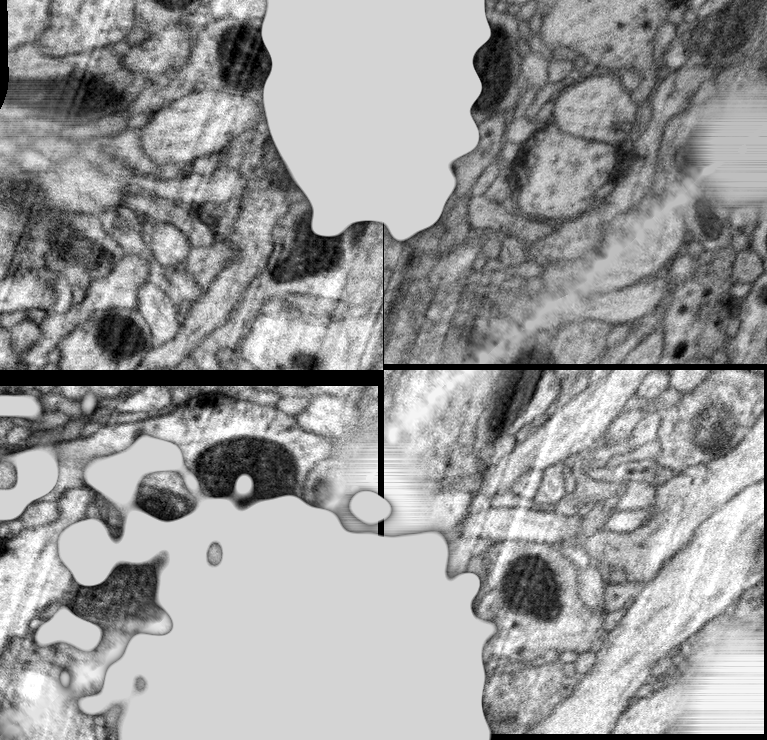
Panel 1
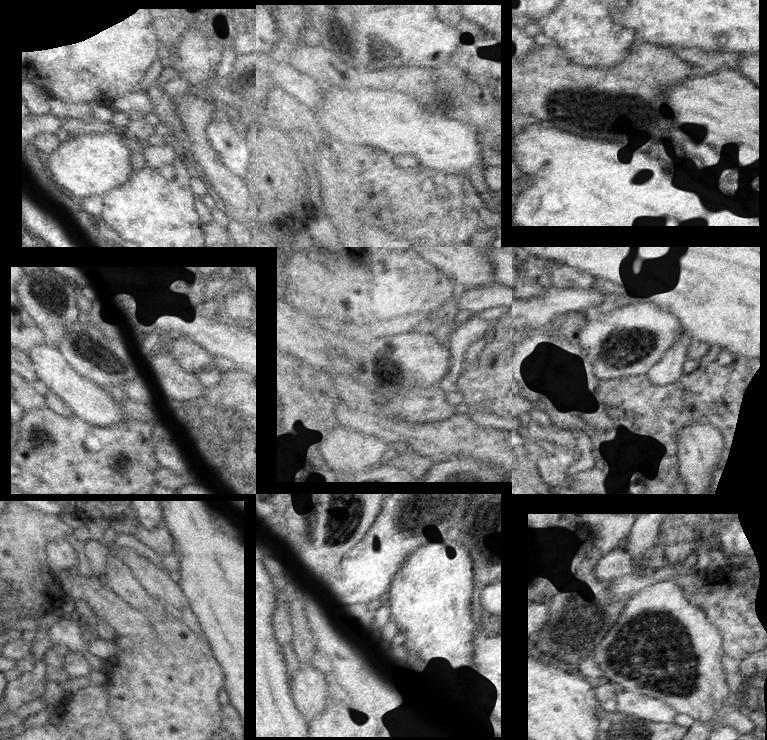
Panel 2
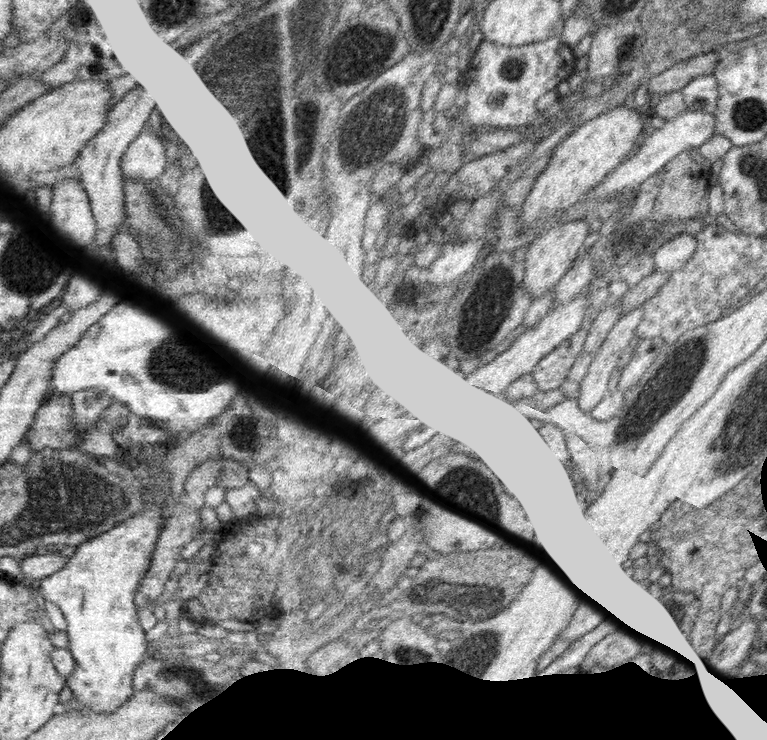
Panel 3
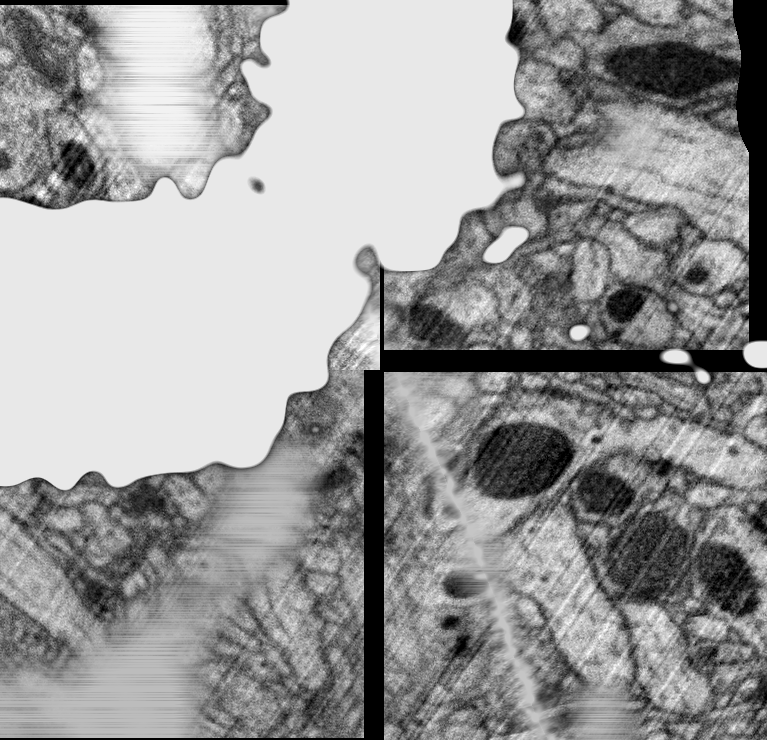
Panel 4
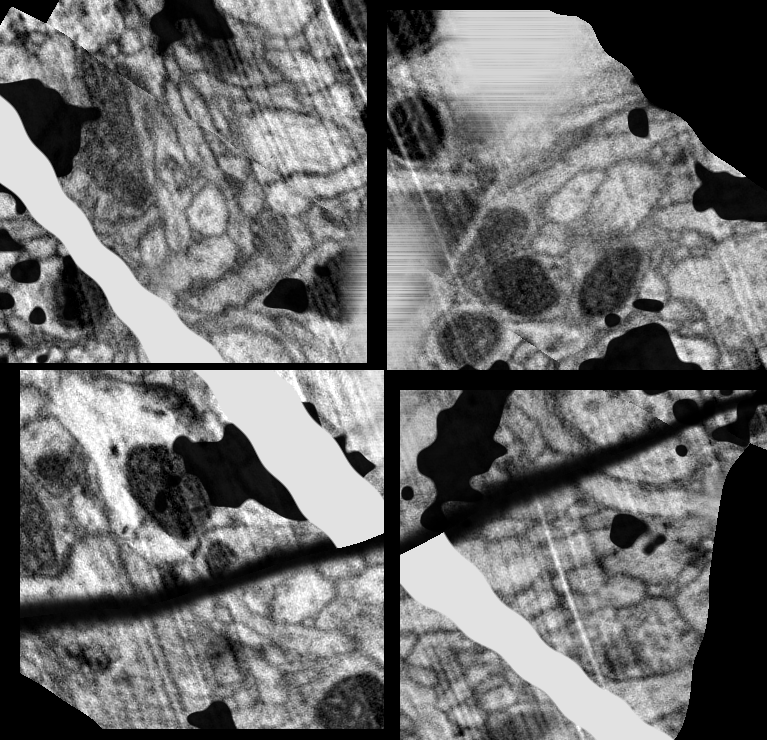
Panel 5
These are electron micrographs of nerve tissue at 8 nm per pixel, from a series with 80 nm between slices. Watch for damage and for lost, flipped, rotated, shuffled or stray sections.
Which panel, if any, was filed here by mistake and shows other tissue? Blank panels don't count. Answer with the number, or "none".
none

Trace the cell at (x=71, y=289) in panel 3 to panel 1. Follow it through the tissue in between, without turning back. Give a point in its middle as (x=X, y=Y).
(x=150, y=398)

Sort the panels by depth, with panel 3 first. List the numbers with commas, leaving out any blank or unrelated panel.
3, 5, 1, 4, 2

